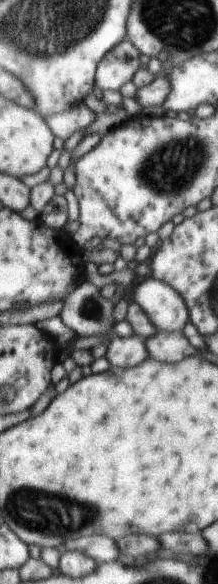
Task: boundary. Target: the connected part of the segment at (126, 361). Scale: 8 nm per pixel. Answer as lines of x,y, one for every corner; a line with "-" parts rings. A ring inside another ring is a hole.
114,335
109,339
108,351
105,351
104,358
112,367
134,367
142,363
148,357
148,351
144,349
144,340
136,337
118,337

